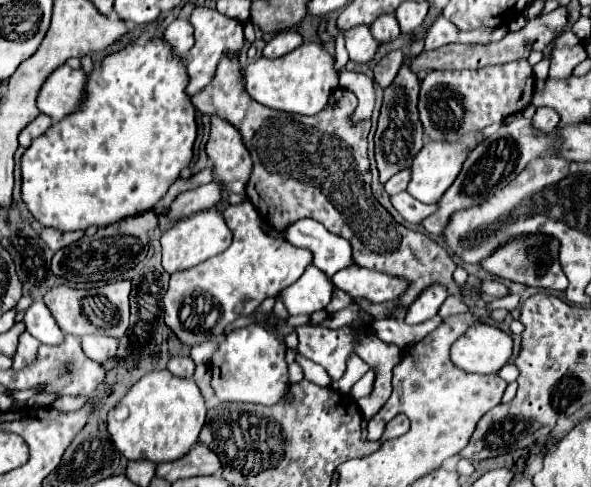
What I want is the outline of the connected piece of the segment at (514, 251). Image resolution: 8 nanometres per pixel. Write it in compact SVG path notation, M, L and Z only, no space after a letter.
M529 233L529 235L513 237L507 243L503 243L501 247L497 247L489 257L485 257L481 261L481 267L487 269L489 273L509 279L509 281L519 281L523 285L565 291L569 281L559 263L559 247L561 247L559 239L553 235L545 235L545 233Z

